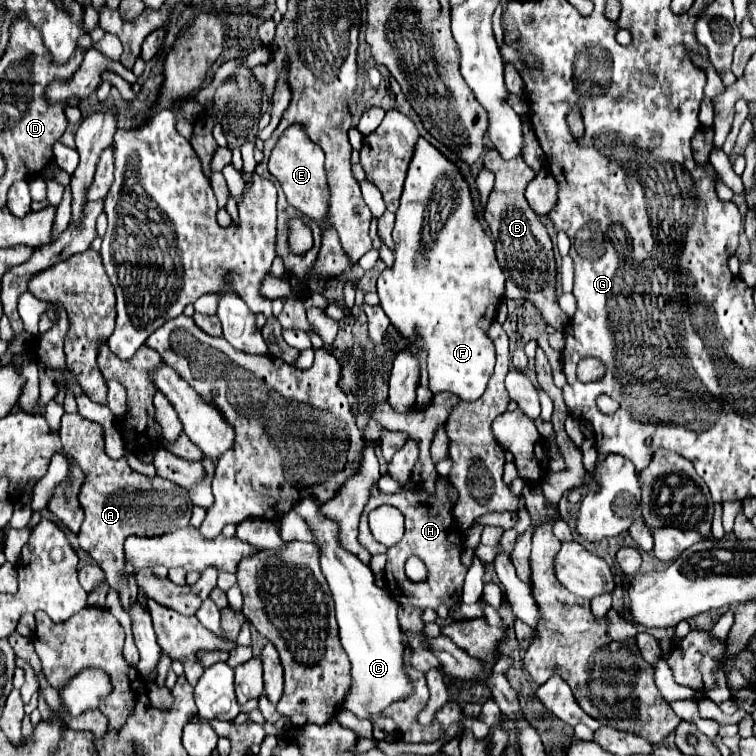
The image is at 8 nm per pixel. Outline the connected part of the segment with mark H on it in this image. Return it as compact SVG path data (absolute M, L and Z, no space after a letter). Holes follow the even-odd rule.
M439 477L437 481L437 495L435 497L427 497L421 495L421 489L401 489L401 493L397 495L385 495L379 489L371 491L371 497L361 513L361 523L359 523L359 543L363 547L367 547L371 551L371 555L379 555L379 553L389 553L387 559L387 589L389 593L395 597L397 603L401 605L415 605L421 609L437 609L439 605L445 607L453 607L459 601L459 593L463 589L463 579L467 569L461 565L461 547L455 545L453 541L453 533L455 533L455 523L453 523L453 515L451 515L451 499L445 495L445 479ZM385 499L401 499L401 513L405 517L405 535L401 539L401 545L393 547L393 549L385 549L381 543L377 543L369 531L367 525L367 515L371 509L375 509L377 505L381 505ZM417 555L429 569L429 579L425 583L409 583L405 579L405 561L407 557Z

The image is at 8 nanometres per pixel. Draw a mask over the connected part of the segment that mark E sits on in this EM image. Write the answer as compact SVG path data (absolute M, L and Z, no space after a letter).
M301 125L289 127L269 157L269 173L279 181L289 205L299 209L305 217L319 221L321 225L325 221L327 201L329 201L329 189L327 189L323 163L325 163L323 151L307 137Z

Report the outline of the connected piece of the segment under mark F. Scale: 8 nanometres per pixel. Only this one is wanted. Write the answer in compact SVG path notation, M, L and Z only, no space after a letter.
M423 137L417 141L415 155L407 171L393 241L395 265L385 269L377 281L377 293L385 315L391 325L403 333L407 343L427 349L429 389L433 393L447 391L457 395L461 401L477 401L483 395L495 365L495 347L485 335L485 329L493 323L495 311L503 301L505 275L495 259L493 241L483 233L477 219L469 185L459 169Z

